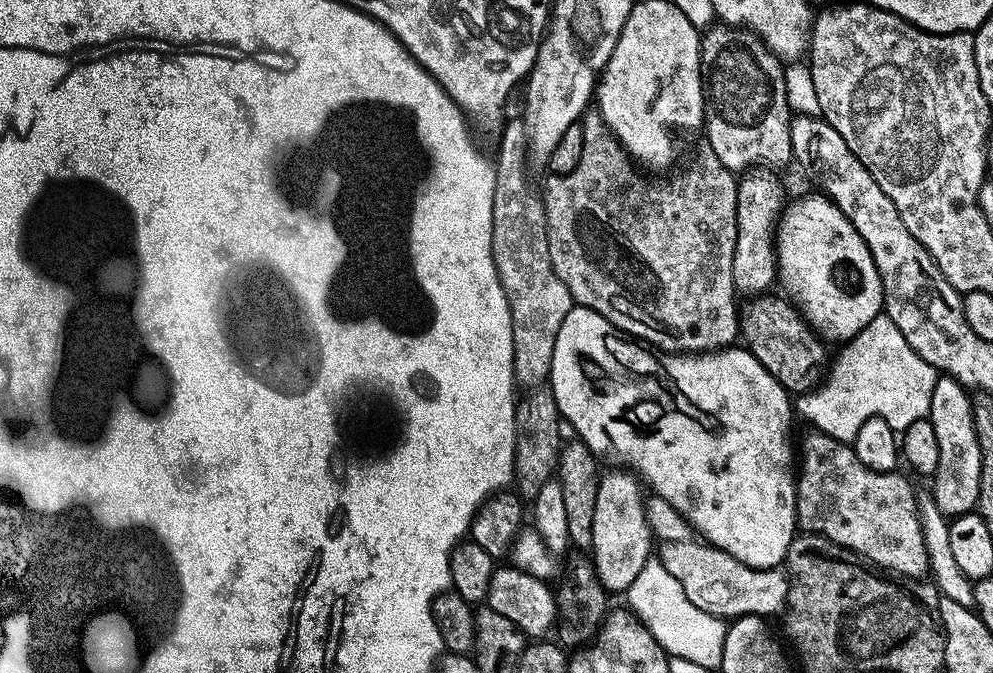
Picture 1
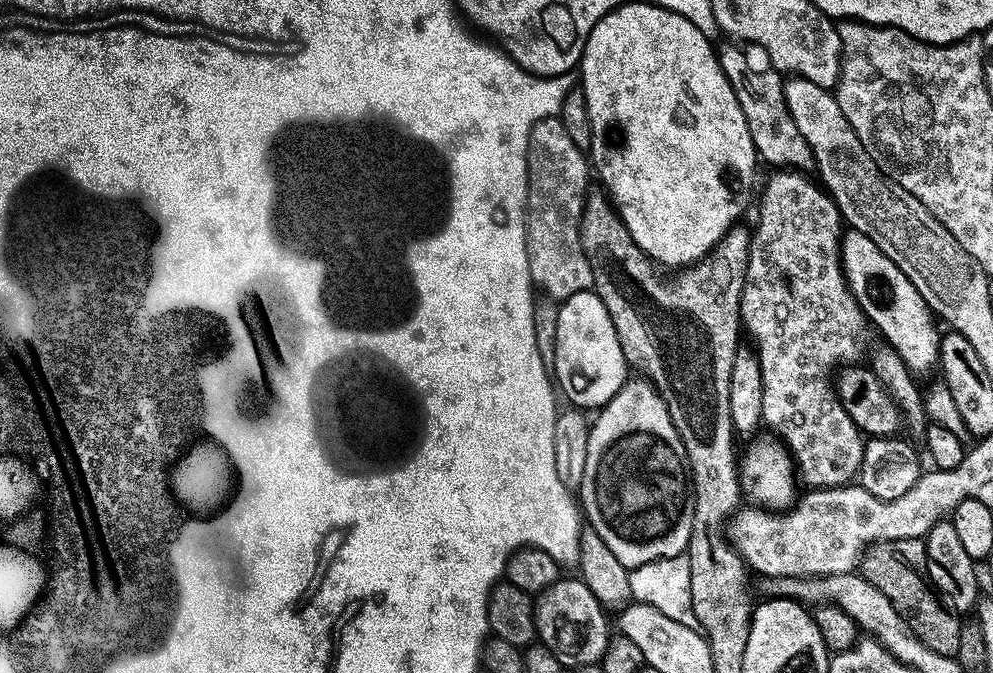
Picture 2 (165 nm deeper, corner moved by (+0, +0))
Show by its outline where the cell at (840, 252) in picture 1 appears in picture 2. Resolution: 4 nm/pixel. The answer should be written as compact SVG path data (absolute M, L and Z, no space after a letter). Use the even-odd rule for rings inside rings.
M848 230L843 233L840 263L852 297L858 302L871 327L873 324L884 335L883 339L898 353L904 365L913 374L935 369L940 359L941 333L936 332L934 313L928 308L922 294L918 294L910 278L906 278L906 274L902 274L902 270L898 270L898 266L894 266L894 262L890 262L890 258L886 258L886 254L882 254L882 250L878 250L878 246L874 246L874 242L870 242L870 238L861 232Z

